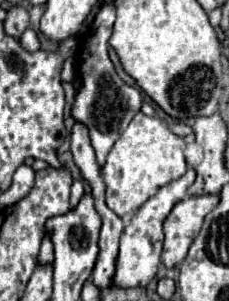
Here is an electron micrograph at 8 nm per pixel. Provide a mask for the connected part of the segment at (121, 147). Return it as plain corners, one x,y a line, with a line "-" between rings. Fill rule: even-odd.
136,113
128,129
114,143
106,159
106,165
102,167
108,207
122,217
130,211
140,209
166,183
180,179
188,169
184,149
186,149
184,139
174,135
164,121
156,117
146,117
144,113

